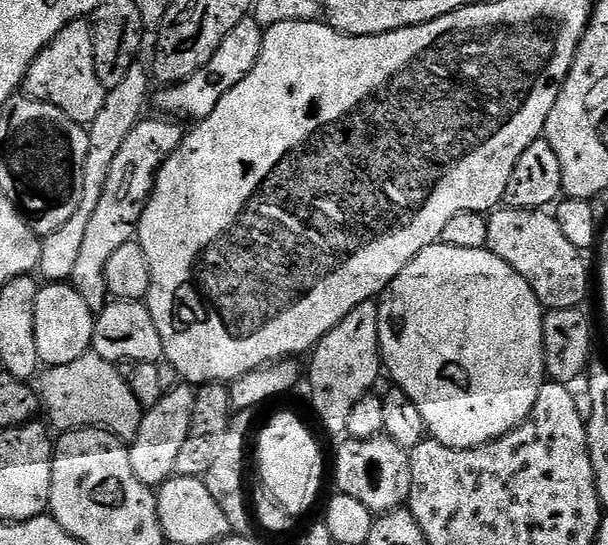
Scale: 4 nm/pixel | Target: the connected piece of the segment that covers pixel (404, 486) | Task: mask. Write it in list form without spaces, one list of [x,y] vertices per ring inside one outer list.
[[[385,436],[376,438],[345,439],[346,443],[334,454],[334,474],[338,477],[337,489],[341,493],[360,500],[375,516],[386,514],[390,510],[405,507],[410,501],[412,472],[410,456]]]

